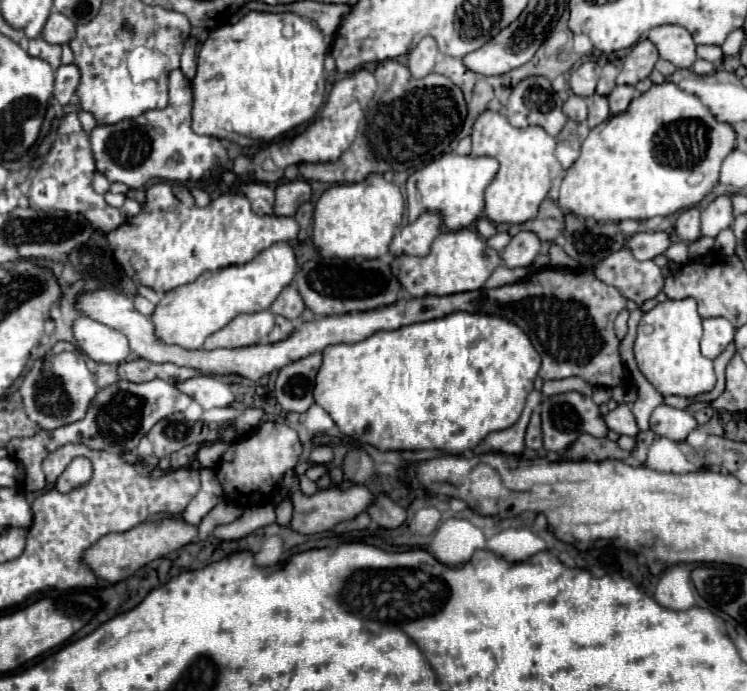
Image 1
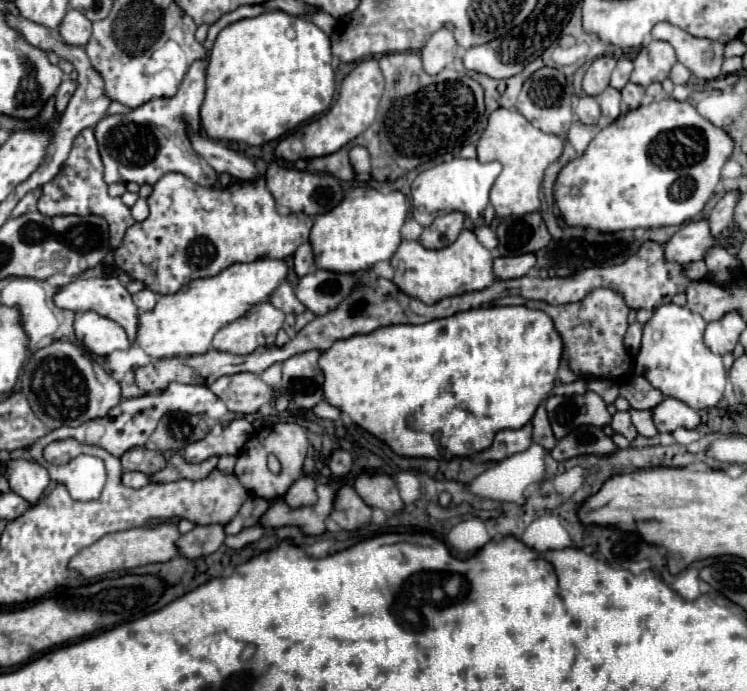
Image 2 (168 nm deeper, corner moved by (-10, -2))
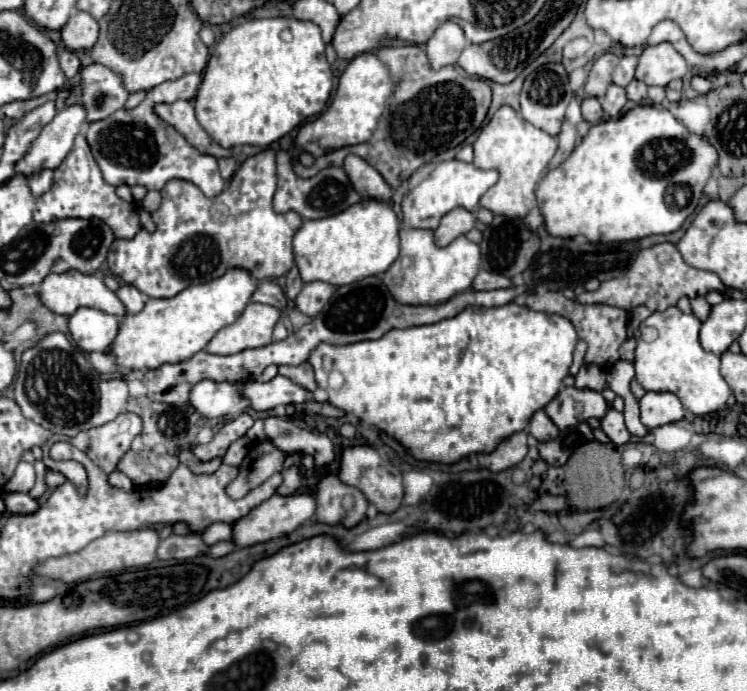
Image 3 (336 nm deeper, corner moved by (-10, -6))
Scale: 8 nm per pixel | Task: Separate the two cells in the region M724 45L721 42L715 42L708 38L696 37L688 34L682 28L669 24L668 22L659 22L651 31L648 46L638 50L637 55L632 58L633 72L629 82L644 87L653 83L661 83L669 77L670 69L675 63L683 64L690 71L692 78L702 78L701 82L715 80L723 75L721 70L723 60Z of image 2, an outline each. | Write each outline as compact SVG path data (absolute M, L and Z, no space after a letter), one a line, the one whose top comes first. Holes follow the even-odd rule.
M668 22L656 24L652 28L650 39L668 42L675 50L677 63L686 66L692 78L702 78L702 83L723 75L721 67L725 57L724 45L721 42L688 34Z
M650 39L648 46L638 50L632 61L633 72L629 82L645 89L668 78L670 69L677 63L674 48L668 42L653 39Z

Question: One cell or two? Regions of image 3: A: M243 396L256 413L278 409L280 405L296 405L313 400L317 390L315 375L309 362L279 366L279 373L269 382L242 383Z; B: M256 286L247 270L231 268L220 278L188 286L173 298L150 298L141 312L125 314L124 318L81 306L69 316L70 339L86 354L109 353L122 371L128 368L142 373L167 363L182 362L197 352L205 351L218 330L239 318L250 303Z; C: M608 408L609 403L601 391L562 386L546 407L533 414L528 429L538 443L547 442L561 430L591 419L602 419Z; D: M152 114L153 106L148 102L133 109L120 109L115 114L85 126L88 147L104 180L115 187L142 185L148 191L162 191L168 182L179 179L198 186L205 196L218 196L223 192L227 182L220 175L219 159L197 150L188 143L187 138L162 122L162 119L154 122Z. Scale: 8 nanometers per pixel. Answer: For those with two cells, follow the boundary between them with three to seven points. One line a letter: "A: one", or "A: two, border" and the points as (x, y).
A: two, border (279, 373), (296, 383), (312, 391)
B: two, border (120, 318), (117, 332), (107, 349), (108, 352)
C: two, border (543, 408), (551, 419), (559, 430)
D: one

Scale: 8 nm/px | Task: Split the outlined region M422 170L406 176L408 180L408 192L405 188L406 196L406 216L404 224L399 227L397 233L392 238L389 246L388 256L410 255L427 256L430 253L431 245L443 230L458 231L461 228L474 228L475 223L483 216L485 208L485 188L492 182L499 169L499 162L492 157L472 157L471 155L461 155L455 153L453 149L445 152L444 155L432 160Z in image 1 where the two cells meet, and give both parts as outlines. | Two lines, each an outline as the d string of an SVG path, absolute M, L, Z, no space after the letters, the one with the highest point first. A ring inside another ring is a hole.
M453 149L445 152L444 155L432 160L427 166L423 166L422 170L414 172L414 174L406 176L408 180L408 192L405 188L406 196L406 222L412 223L424 214L425 211L438 213L443 224L444 230L458 231L461 228L474 228L475 223L483 216L485 208L485 188L492 182L496 172L499 169L499 162L492 157L472 157L471 155L461 155L455 153Z
M425 211L415 222L404 222L399 227L390 243L388 256L427 256L434 240L443 230L439 214Z

